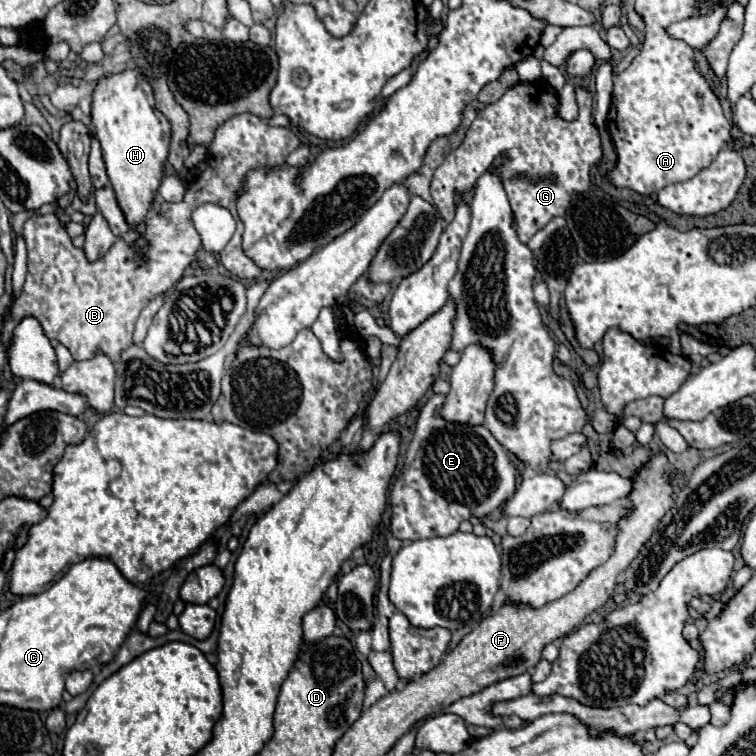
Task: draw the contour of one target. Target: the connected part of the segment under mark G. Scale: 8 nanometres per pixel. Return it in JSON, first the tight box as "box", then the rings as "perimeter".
{"box":[430,79,602,243],"perimeter":[[[540,79],[540,85],[536,81],[510,87],[496,103],[478,111],[464,143],[434,171],[430,193],[440,215],[450,223],[454,217],[455,195],[472,191],[482,173],[490,171],[494,159],[504,157],[504,163],[498,165],[494,173],[500,177],[510,199],[520,241],[528,243],[530,237],[554,217],[564,217],[570,197],[588,191],[590,169],[602,163],[600,135],[592,117],[592,93],[586,87],[576,87],[576,103],[580,111],[578,119],[564,121],[558,113],[558,93]]]}

